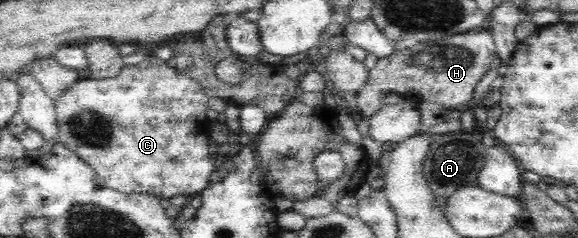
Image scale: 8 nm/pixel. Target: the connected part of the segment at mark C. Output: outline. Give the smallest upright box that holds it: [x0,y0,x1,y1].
[53,56,216,199]

